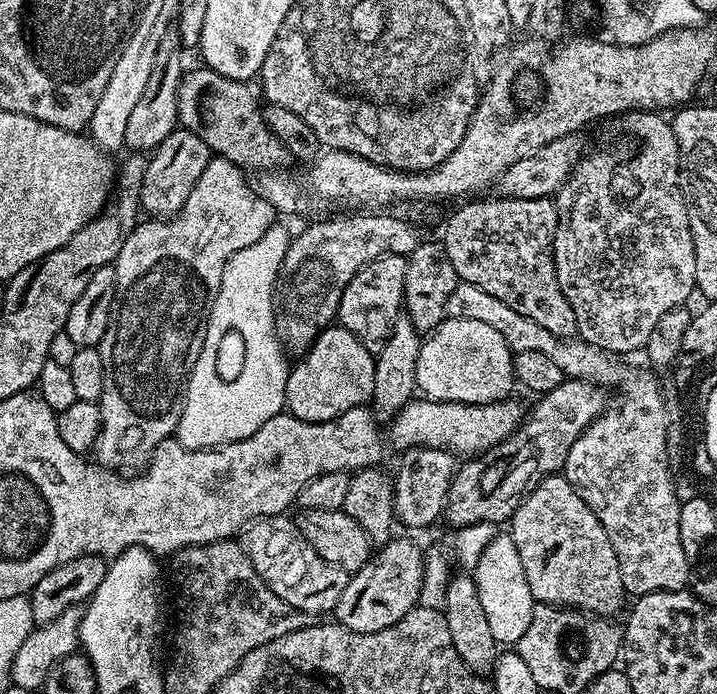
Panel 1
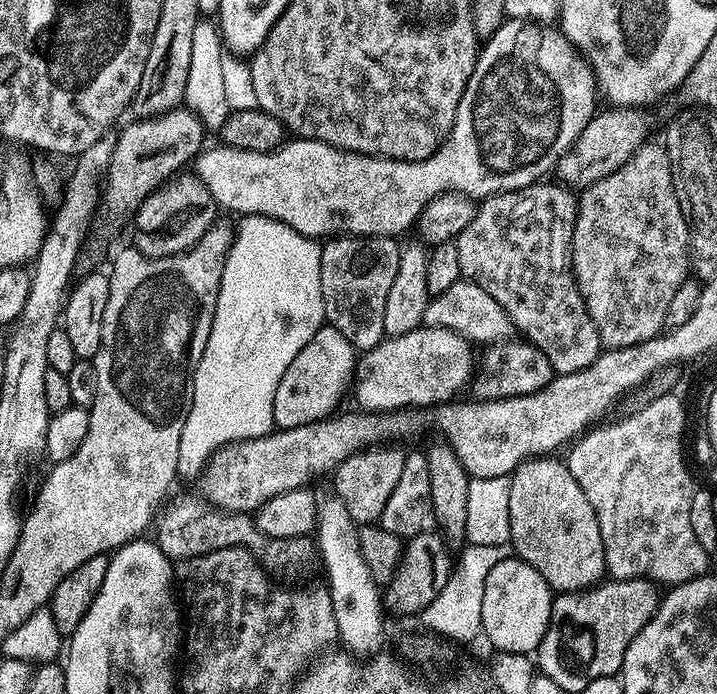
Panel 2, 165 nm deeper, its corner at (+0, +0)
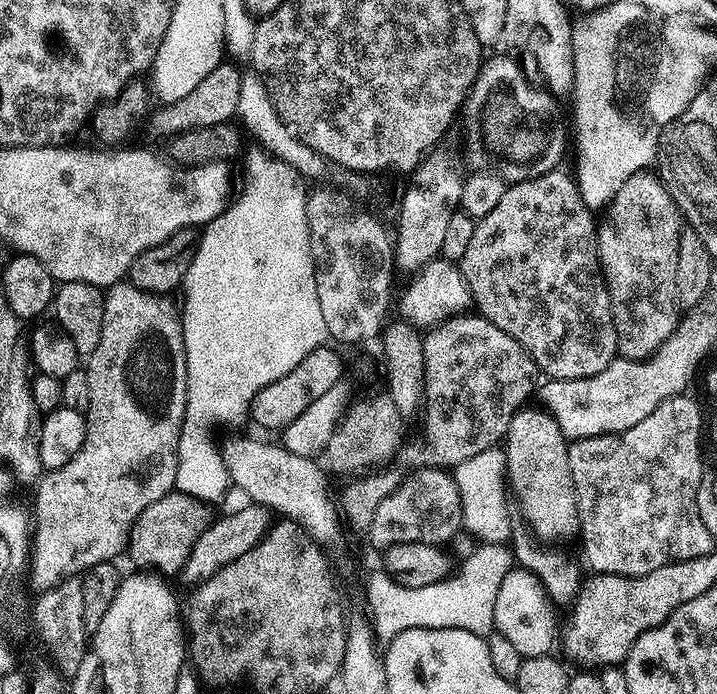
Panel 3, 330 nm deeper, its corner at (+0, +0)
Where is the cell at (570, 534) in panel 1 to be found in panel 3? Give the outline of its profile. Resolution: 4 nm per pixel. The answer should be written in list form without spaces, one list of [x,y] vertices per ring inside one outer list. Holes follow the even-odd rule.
[[[525,406],[514,414],[508,427],[506,447],[504,448],[504,462],[506,465],[506,484],[511,495],[520,503],[520,512],[529,529],[541,541],[568,540],[580,531],[580,515],[576,505],[576,491],[574,482],[577,477],[572,473],[574,465],[568,454],[569,441],[562,434],[558,422],[543,407]]]

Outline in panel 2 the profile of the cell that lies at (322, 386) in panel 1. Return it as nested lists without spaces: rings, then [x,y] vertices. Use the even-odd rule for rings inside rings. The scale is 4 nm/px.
[[[330,326],[318,329],[314,338],[310,338],[310,342],[298,350],[298,358],[294,358],[294,362],[290,362],[280,374],[278,390],[274,390],[273,425],[277,429],[297,428],[329,419],[337,411],[335,408],[344,390],[347,386],[349,389],[357,363],[357,349],[346,342],[338,330]]]

